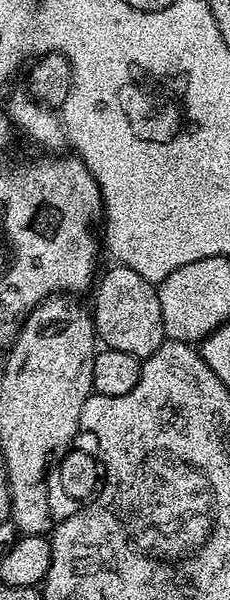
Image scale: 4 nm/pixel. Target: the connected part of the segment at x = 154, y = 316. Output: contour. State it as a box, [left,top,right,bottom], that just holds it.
[90,264,166,360]

